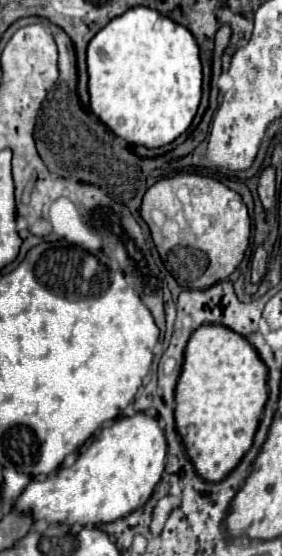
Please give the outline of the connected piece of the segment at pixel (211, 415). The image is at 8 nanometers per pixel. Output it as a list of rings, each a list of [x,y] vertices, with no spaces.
[[[204,324],[190,336],[184,354],[182,374],[176,384],[176,430],[192,464],[196,466],[196,472],[204,480],[222,482],[222,478],[226,478],[226,474],[230,474],[230,470],[238,466],[246,450],[252,448],[266,400],[266,364],[258,358],[258,352],[242,334],[226,326]]]

